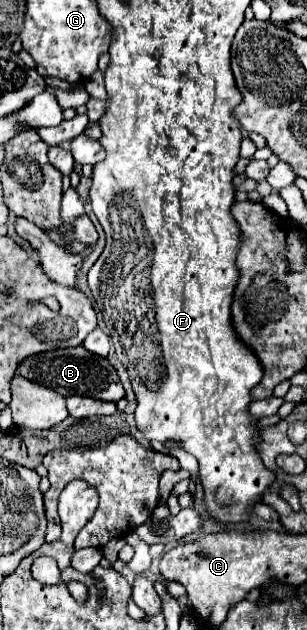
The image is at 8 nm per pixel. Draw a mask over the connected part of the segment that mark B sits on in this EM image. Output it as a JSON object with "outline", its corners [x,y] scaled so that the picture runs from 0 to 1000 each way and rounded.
{"outline":[[[267,548],[241,551],[241,554],[169,554],[169,557],[98,563],[59,579],[52,595],[78,598],[91,605],[111,605],[137,614],[176,617],[182,624],[195,624],[208,630],[280,627],[300,633],[365,637],[365,640],[384,640],[404,630],[404,614],[384,602],[378,586],[358,579],[358,573],[287,560]]]}

